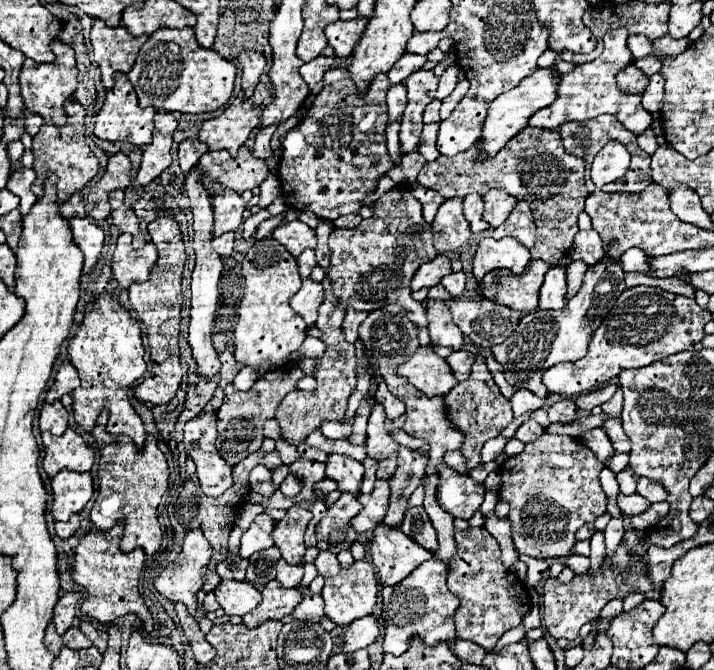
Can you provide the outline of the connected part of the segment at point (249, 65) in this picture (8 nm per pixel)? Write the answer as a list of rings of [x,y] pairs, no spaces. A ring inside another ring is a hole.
[[[242,52],[238,54],[238,62],[242,66],[242,90],[246,98],[252,98],[256,84],[266,66],[266,58],[260,52]]]

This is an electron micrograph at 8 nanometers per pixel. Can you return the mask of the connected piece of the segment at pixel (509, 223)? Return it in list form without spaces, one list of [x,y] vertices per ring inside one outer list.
[[[520,200],[516,204],[510,218],[502,226],[494,228],[492,236],[498,240],[510,236],[510,238],[516,238],[518,242],[522,242],[522,246],[526,246],[526,248],[534,246],[534,218],[532,218],[532,212],[530,212],[530,206],[526,204],[526,200]]]

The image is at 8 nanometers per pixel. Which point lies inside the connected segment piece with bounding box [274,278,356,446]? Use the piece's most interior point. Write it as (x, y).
(301, 412)

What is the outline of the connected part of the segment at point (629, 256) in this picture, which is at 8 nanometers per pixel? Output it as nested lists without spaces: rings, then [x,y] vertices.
[[[630,248],[620,258],[620,264],[622,264],[624,272],[642,272],[642,274],[648,274],[648,270],[650,270],[650,266],[646,262],[646,254],[640,248]]]

